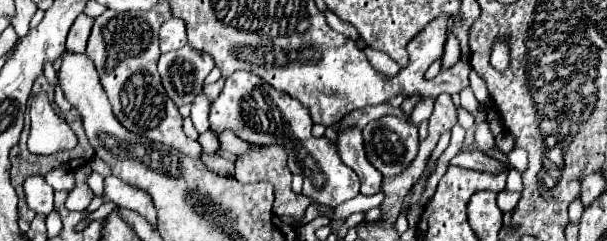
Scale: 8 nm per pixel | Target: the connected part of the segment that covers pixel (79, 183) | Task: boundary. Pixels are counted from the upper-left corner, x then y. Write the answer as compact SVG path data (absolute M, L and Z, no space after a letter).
M86 164L74 171L76 186L68 194L66 209L70 209L70 211L84 211L95 196L87 184L87 177L92 172L92 168L90 164Z

